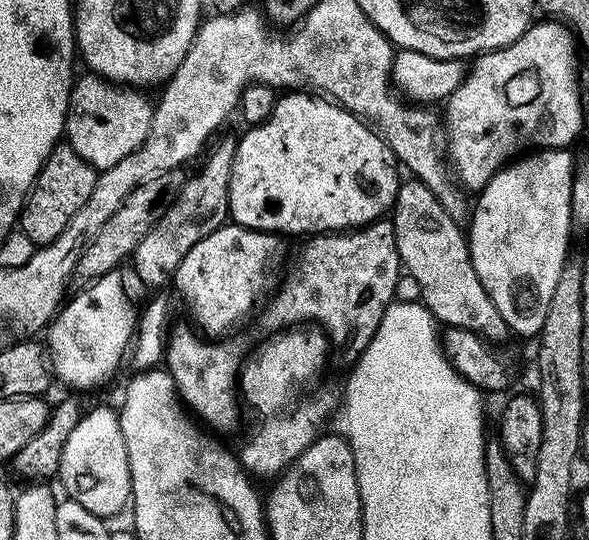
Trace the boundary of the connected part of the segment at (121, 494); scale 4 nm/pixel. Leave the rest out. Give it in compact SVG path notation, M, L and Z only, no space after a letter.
M96 407L89 415L88 412L81 414L78 425L74 427L74 433L70 433L62 449L58 483L64 486L63 494L67 498L78 501L78 505L90 509L90 513L105 521L111 520L111 515L116 515L123 507L129 506L132 497L132 478L128 468L126 441L122 437L120 416L113 408L111 411L108 407Z

